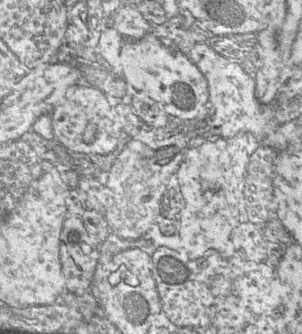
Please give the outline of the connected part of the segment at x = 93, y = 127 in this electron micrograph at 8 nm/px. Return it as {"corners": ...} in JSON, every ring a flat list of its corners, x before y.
{"corners":[[78,84,51,112,55,141,68,151,108,154,121,139,121,123,116,106,100,89,89,84]]}

